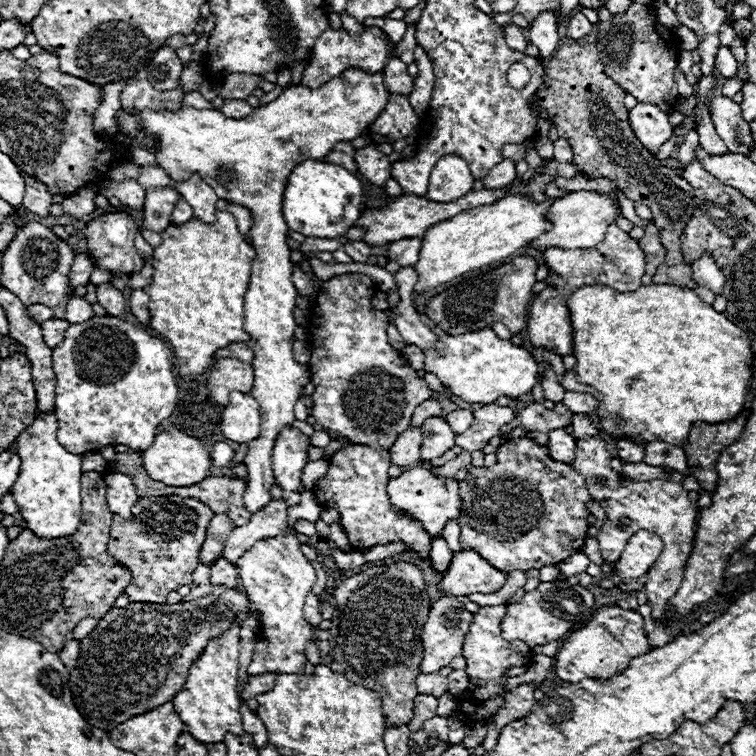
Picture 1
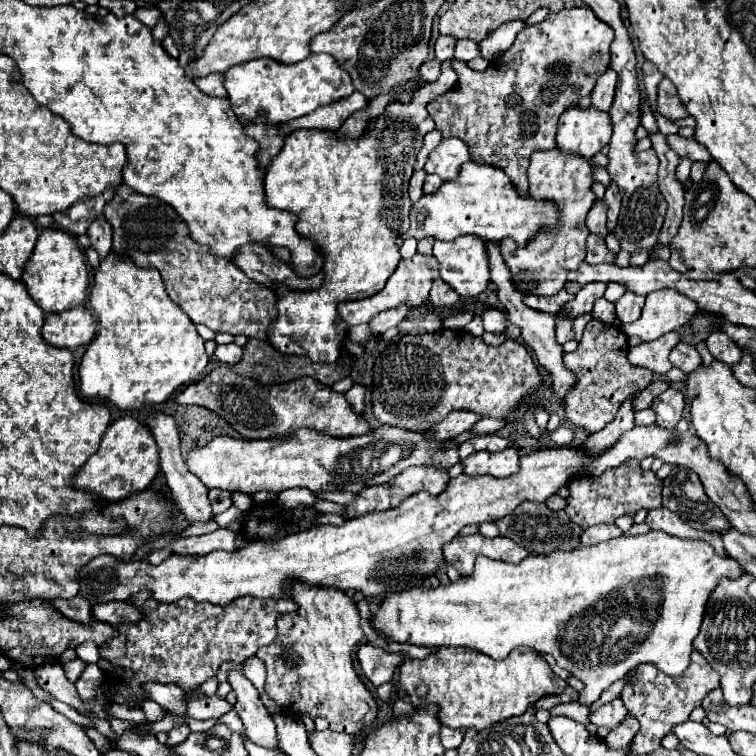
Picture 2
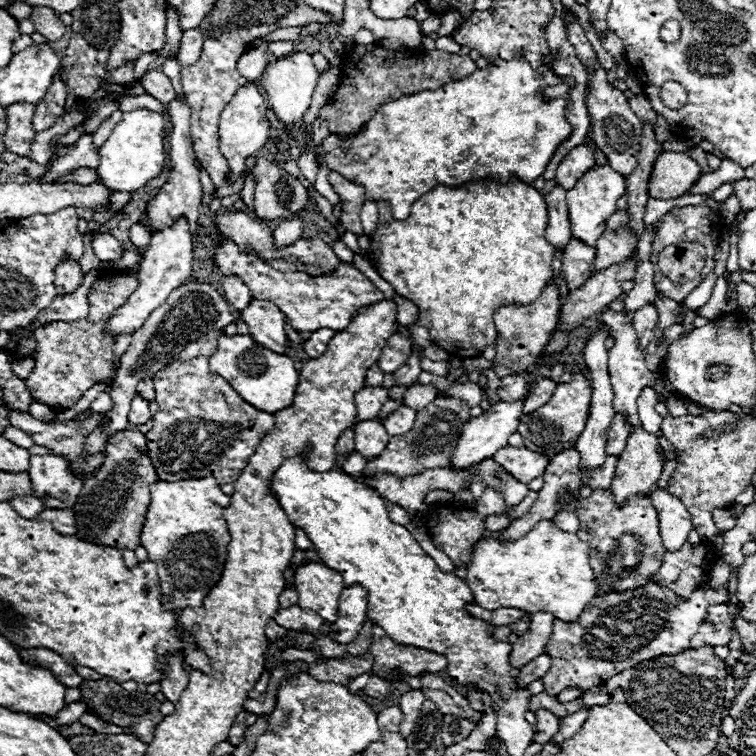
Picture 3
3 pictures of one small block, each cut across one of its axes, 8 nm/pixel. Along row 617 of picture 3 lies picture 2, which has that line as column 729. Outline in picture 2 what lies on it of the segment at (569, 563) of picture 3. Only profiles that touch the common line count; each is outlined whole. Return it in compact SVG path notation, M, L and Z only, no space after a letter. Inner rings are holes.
M662 530L638 536L620 536L596 546L580 546L572 552L552 552L548 556L528 556L520 564L496 562L486 556L476 560L472 576L438 588L408 588L386 596L372 626L388 640L418 646L466 646L502 660L510 650L526 646L538 654L550 654L558 666L582 680L586 688L578 702L590 706L604 688L626 676L638 664L652 662L670 676L680 676L690 662L692 640L704 620L710 594L724 578L740 578L744 566L730 554L716 554L704 540L676 538Z

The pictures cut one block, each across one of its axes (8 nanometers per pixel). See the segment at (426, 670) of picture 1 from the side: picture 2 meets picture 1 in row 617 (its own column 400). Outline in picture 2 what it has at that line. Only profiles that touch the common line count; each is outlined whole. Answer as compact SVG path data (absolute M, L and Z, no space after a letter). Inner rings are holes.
M380 426L372 430L372 434L356 438L334 438L328 434L316 434L316 430L300 430L288 438L272 440L216 436L206 446L190 450L186 456L186 466L208 488L228 492L238 490L246 494L260 490L278 494L288 488L308 488L312 492L360 492L368 486L390 482L408 466L436 466L448 470L456 462L458 446L452 440L434 444L428 440L428 432L410 432L394 426Z

